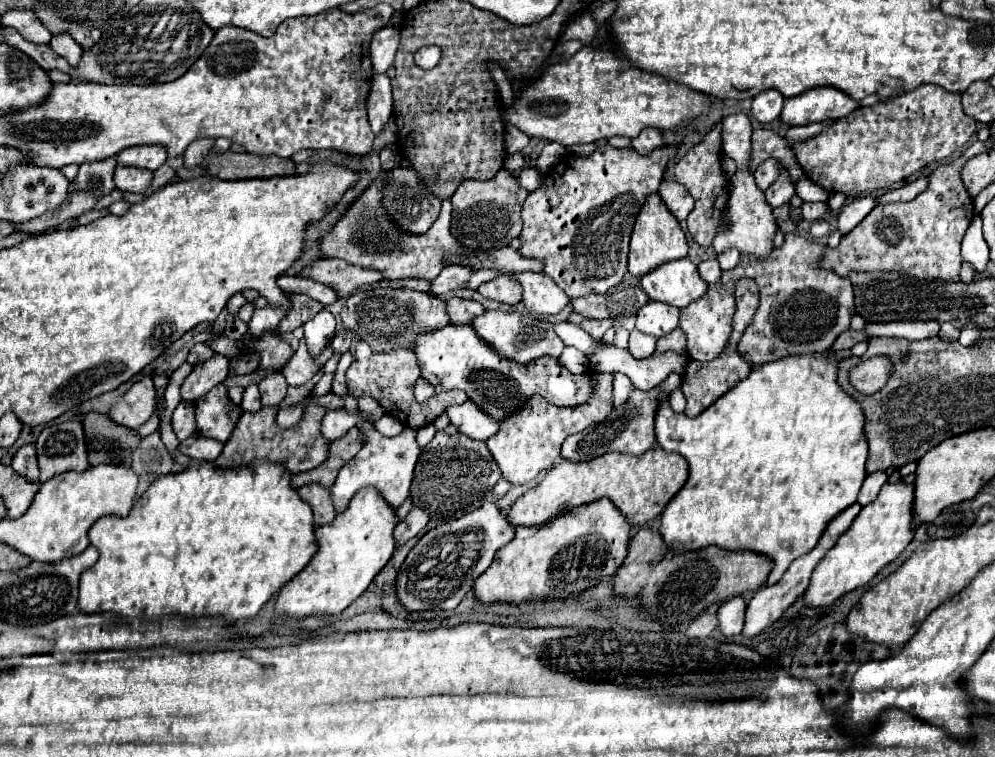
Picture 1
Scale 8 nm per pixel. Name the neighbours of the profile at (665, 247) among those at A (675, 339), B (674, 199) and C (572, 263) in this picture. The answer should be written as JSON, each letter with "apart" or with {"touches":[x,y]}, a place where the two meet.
{"A":"apart","B":{"touches":[667,207]},"C":{"touches":[633,227]}}

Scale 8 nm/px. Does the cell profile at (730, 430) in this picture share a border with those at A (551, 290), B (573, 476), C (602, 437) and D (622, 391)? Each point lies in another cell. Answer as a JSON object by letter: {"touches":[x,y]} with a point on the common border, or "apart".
{"A":"apart","B":{"touches":[684,482]},"C":{"touches":[656,414]},"D":"apart"}

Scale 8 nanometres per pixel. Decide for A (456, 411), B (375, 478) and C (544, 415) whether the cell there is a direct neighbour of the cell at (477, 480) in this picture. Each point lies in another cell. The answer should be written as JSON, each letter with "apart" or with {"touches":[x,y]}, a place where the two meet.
{"A":{"touches":[465,433]},"B":{"touches":[413,472]},"C":{"touches":[494,458]}}

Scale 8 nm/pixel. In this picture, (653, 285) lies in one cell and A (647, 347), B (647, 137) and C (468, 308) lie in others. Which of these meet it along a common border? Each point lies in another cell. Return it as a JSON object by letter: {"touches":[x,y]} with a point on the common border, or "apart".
{"A":"apart","B":"apart","C":"apart"}

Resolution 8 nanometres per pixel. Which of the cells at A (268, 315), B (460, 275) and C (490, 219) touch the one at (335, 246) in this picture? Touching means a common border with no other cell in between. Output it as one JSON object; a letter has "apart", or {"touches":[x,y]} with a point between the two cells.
{"A":"apart","B":{"touches":[438,274]},"C":{"touches":[450,226]}}

